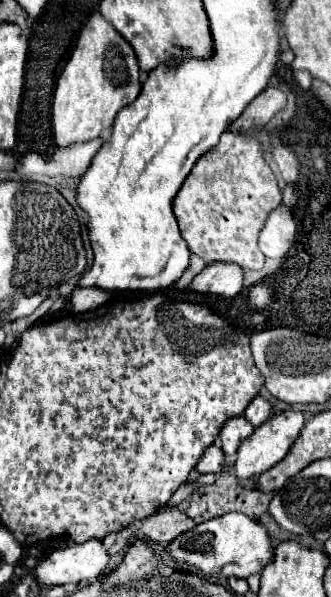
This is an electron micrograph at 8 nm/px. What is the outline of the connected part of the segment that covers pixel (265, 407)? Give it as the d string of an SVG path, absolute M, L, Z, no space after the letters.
M255 396L251 400L251 404L245 408L243 416L257 428L257 426L261 426L263 422L267 422L271 418L271 404L265 398Z

